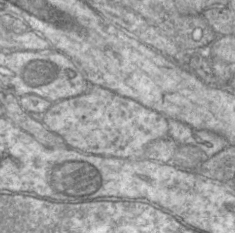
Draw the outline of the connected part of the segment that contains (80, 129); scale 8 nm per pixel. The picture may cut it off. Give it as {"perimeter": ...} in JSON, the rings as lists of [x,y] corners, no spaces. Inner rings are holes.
{"perimeter":[[[91,85],[83,94],[57,101],[41,122],[60,135],[67,146],[82,153],[123,159],[144,158],[149,143],[168,136],[168,119],[142,104],[101,86]]]}

